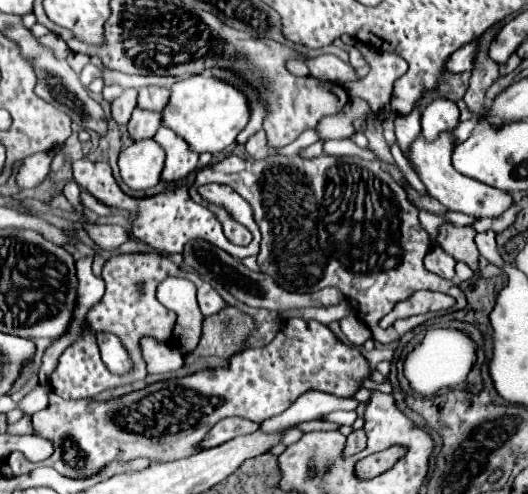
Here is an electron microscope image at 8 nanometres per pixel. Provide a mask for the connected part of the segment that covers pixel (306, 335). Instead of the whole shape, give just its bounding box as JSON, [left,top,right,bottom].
[33,318,367,478]

